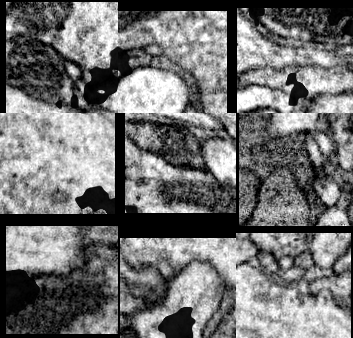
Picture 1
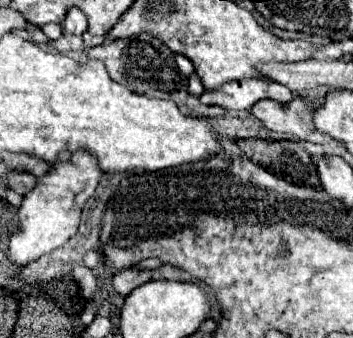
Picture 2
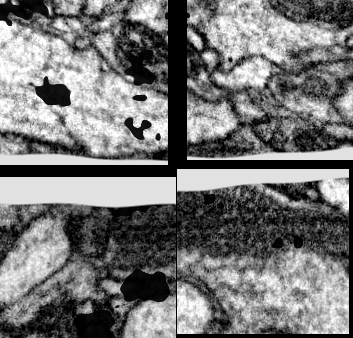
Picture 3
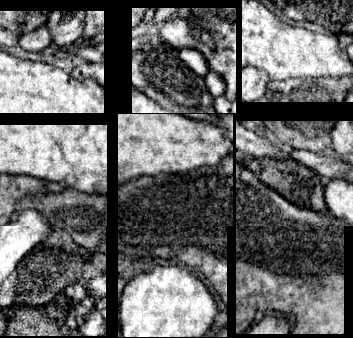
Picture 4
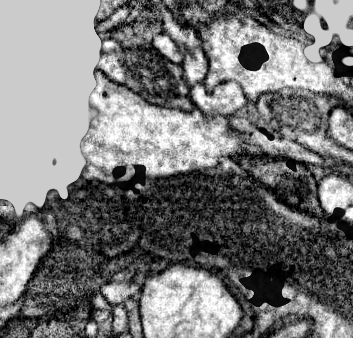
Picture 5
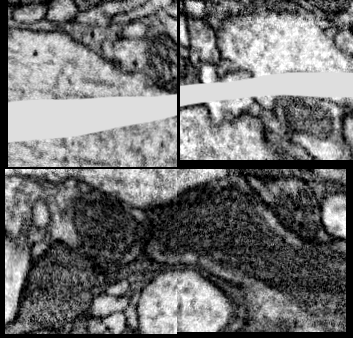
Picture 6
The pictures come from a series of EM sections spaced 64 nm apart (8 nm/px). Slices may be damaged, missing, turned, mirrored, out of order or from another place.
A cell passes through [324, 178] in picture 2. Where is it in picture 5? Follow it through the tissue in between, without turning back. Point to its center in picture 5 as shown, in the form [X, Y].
[339, 199]

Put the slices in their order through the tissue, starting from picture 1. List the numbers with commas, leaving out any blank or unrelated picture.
1, 2, 3, 4, 5, 6

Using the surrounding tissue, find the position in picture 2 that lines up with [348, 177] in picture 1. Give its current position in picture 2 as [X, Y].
[109, 290]

